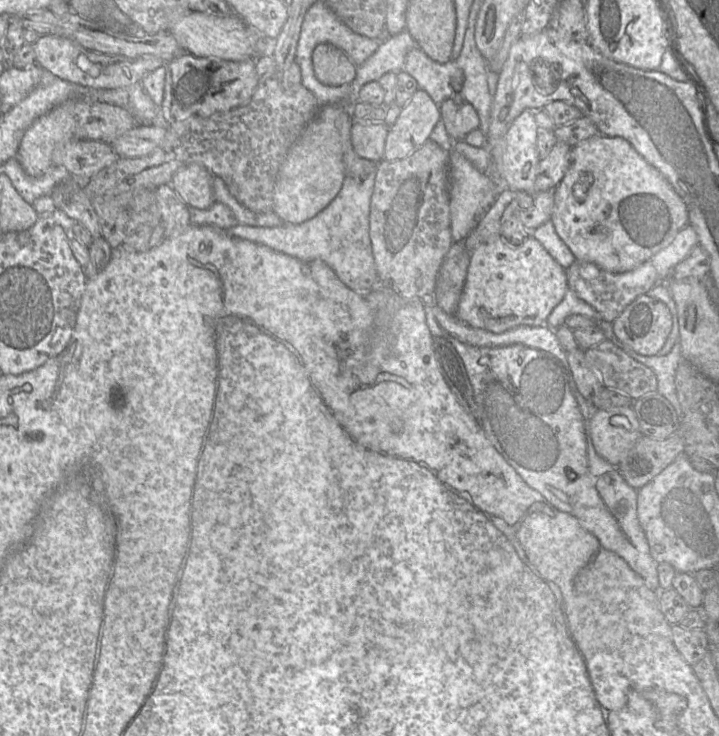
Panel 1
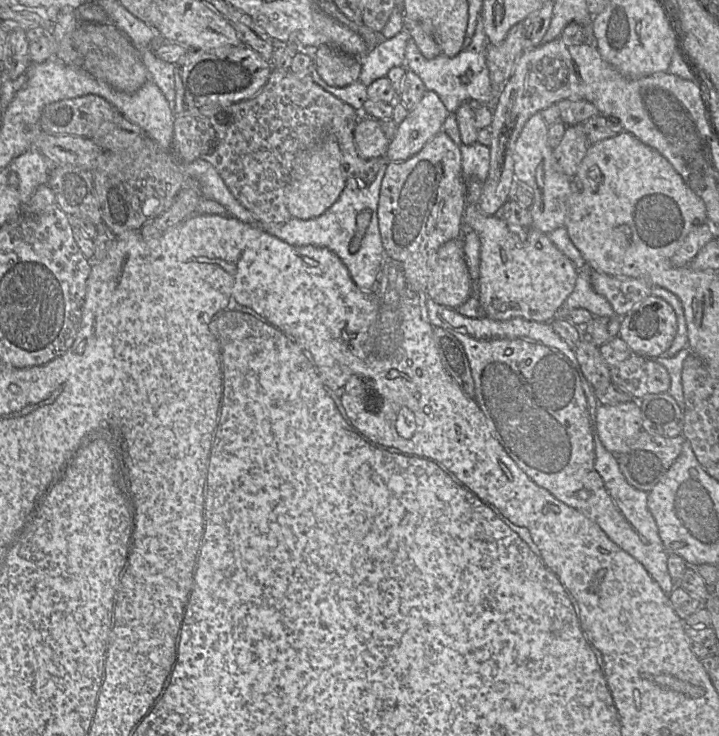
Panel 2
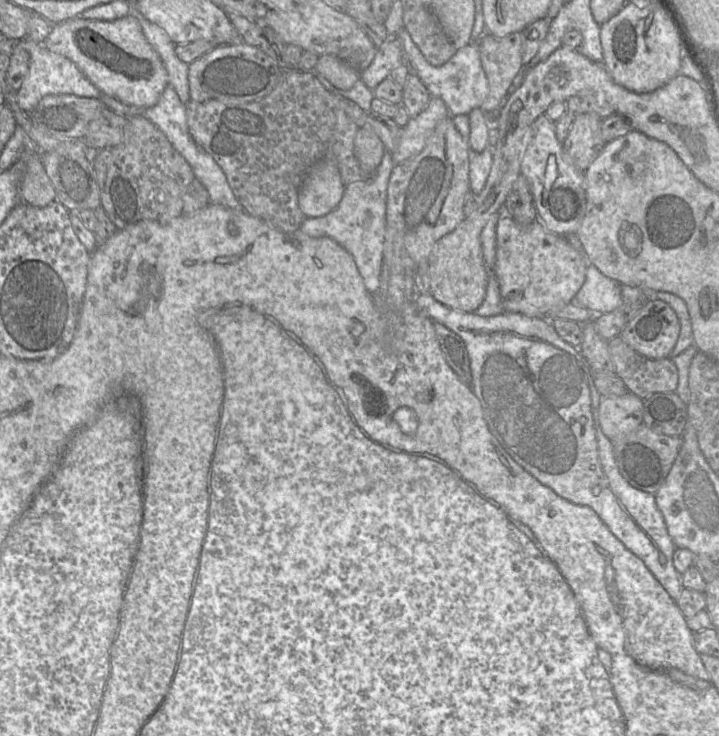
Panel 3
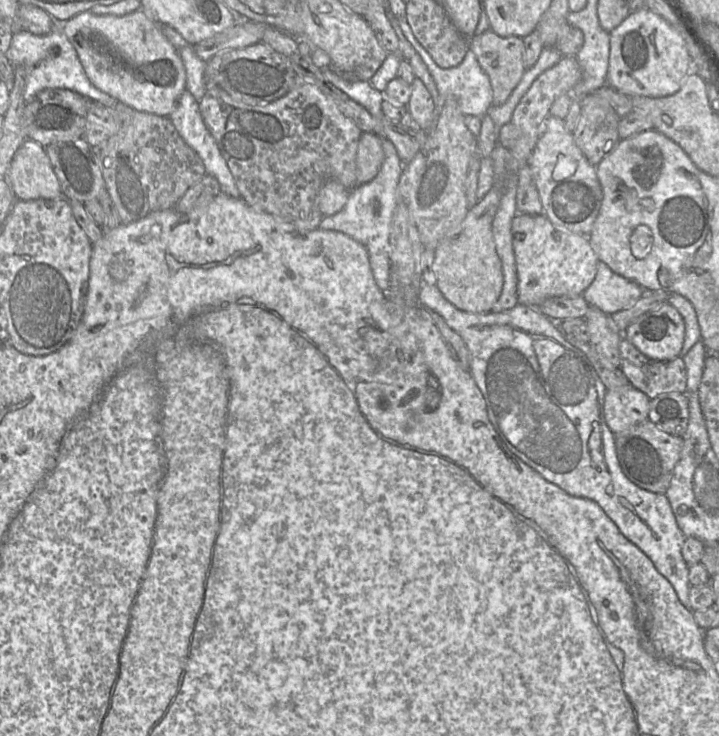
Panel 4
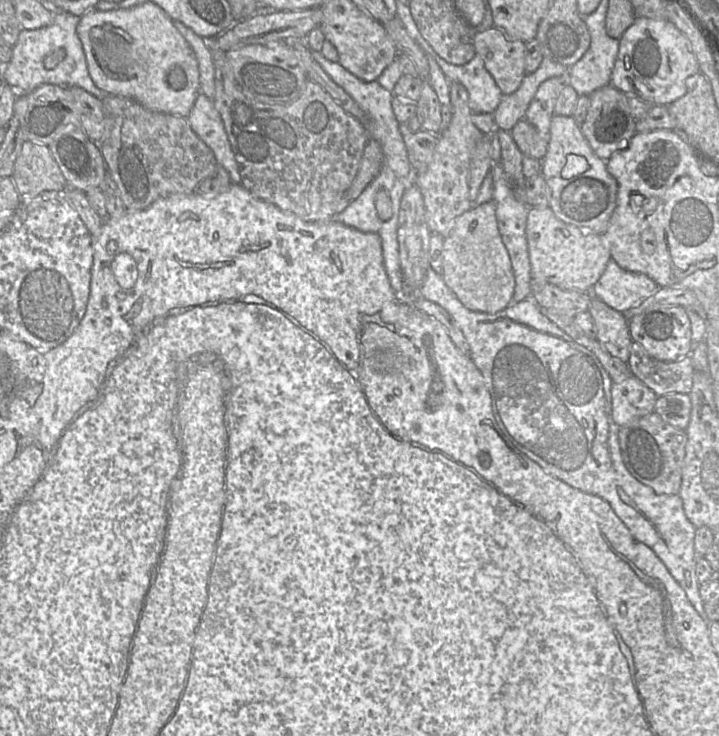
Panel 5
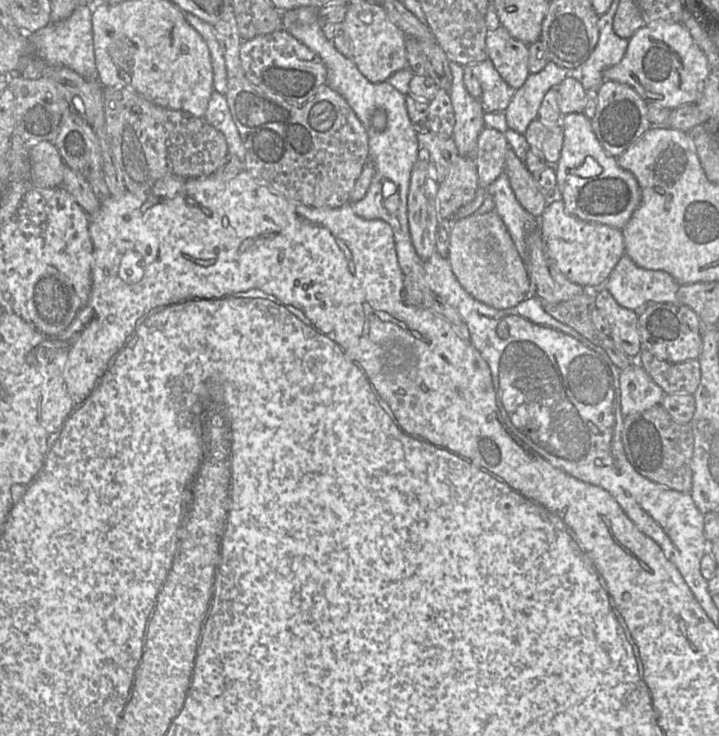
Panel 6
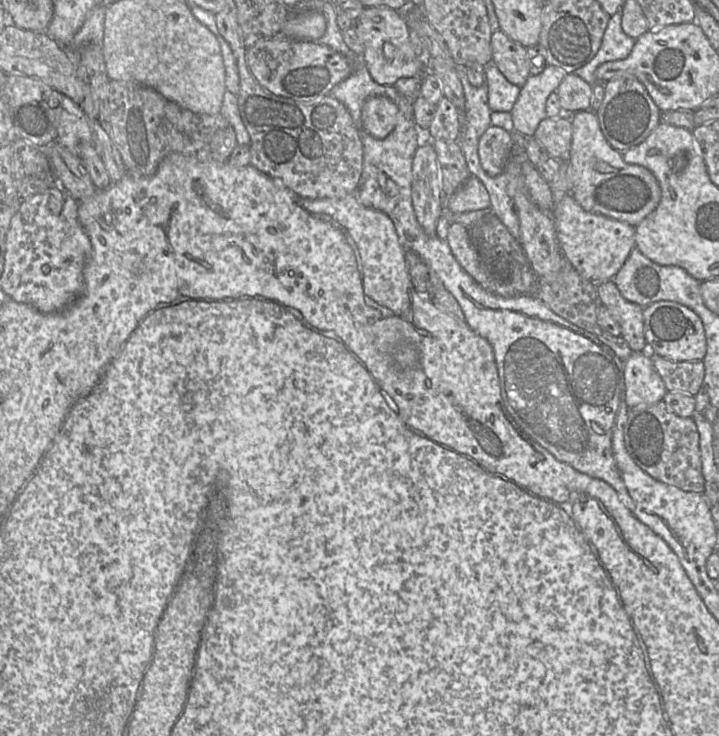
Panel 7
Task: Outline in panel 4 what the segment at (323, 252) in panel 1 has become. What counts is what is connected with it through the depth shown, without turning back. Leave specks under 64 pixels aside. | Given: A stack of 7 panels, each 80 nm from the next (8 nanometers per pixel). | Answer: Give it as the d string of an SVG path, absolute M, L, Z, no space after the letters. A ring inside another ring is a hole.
M382 139L384 161L378 174L370 182L349 189L349 197L345 206L336 214L324 217L319 229L338 231L363 244L369 255L370 267L376 284L382 291L389 285L390 261L387 253L389 247L390 224L398 205L397 187L404 163L399 158L393 143ZM379 202L379 209L377 207Z

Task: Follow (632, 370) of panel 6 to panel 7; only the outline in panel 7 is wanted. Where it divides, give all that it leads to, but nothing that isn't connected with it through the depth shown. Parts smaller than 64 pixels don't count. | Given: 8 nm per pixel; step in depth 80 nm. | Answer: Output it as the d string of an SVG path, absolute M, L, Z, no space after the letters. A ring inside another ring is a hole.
M632 352L624 364L625 400L630 409L662 401L667 389L650 357Z

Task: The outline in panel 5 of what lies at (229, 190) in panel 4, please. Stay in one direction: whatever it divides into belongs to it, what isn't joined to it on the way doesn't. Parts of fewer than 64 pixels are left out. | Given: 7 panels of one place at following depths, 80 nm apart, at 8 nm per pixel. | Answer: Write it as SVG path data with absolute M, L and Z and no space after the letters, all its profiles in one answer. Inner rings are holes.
M199 94L187 120L197 136L212 150L217 164L227 170L230 182L239 184L239 166L230 147L221 116L212 99Z

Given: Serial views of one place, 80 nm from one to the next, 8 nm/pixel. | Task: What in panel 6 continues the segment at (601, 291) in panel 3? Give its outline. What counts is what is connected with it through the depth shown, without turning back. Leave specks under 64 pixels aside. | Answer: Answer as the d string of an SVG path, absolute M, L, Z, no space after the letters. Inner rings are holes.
M626 254L603 285L620 306L630 310L647 302L677 304L680 286L669 273L641 268Z

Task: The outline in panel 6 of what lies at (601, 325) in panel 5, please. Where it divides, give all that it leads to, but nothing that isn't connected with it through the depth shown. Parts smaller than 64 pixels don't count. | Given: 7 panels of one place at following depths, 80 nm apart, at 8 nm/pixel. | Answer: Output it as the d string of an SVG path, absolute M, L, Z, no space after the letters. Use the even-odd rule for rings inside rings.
M604 287L597 289L594 308L607 319L610 325L609 336L614 344L630 357L639 355L642 348L636 312L620 306Z

